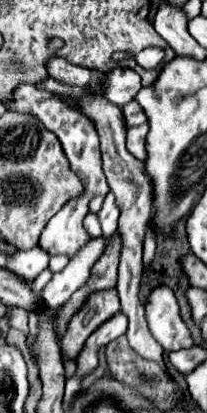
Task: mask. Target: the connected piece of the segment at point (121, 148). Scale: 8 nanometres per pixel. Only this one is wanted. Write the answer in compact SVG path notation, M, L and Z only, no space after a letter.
M53 77L45 79L37 87L49 89L49 91L59 93L59 95L75 95L75 97L79 95L81 97L77 101L79 111L89 115L97 123L97 131L99 131L99 139L101 139L101 153L103 153L103 171L105 171L107 183L109 183L111 191L115 193L119 209L121 209L119 231L121 231L121 239L123 239L123 249L121 249L117 291L119 291L119 299L121 299L121 311L129 319L127 339L129 339L129 345L143 359L155 361L163 371L167 371L165 361L163 361L163 349L153 339L153 335L151 335L149 327L147 327L147 321L145 321L143 303L137 297L139 295L141 275L143 275L143 237L145 237L145 229L147 229L147 223L149 223L151 213L153 213L153 185L151 185L151 177L147 177L147 173L143 173L143 161L139 161L137 157L131 157L131 153L127 153L127 149L125 149L125 127L123 127L123 121L121 121L121 109L117 105L111 105L111 101L107 101L107 99L103 99L99 95L97 97L89 97L83 87L61 85Z

